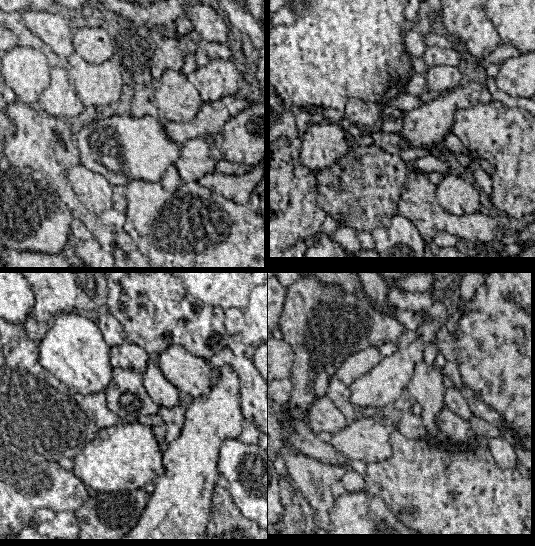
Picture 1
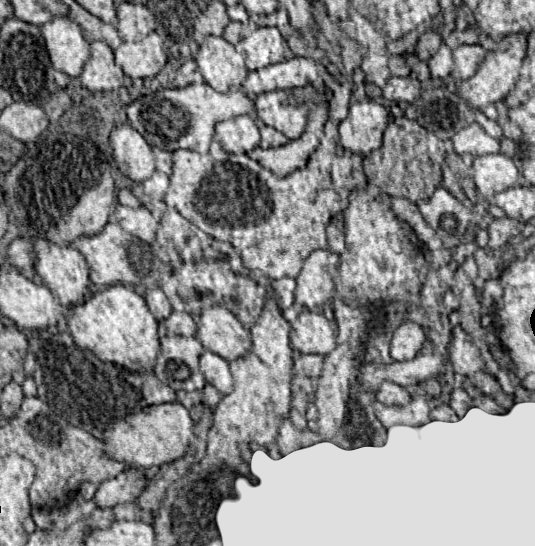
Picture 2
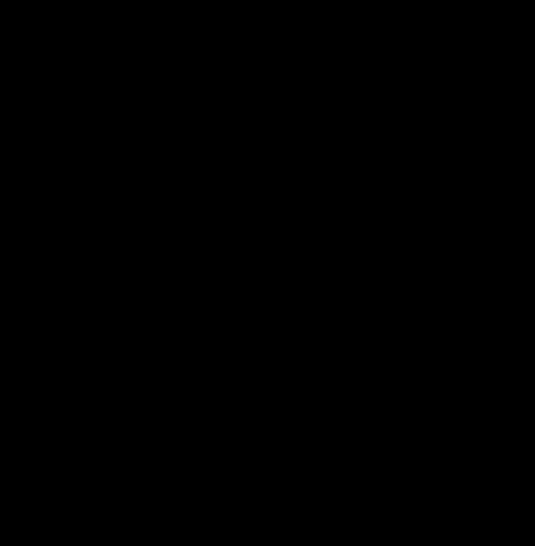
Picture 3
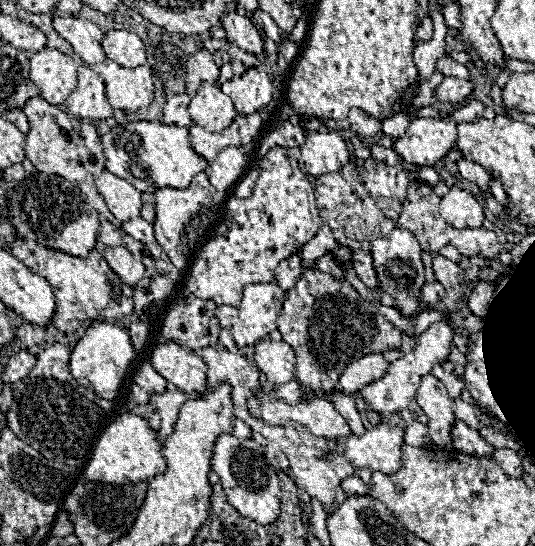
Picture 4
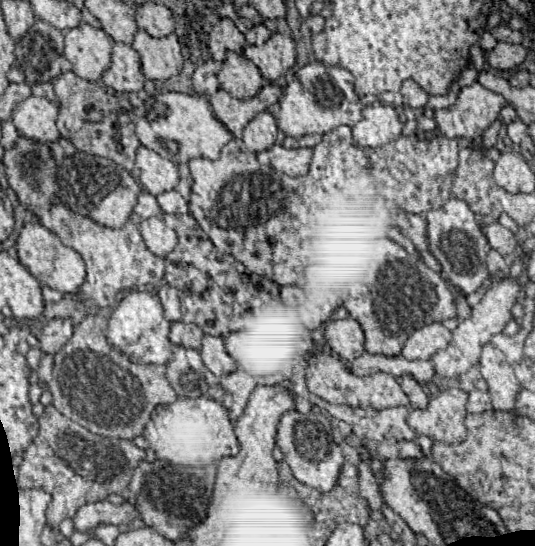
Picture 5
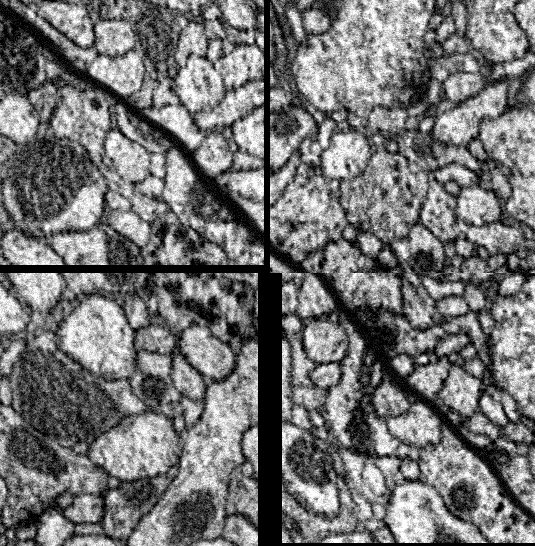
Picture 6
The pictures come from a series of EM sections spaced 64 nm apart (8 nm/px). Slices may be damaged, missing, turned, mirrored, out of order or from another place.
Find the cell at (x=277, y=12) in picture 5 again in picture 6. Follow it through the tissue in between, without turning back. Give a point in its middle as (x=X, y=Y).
(x=236, y=10)

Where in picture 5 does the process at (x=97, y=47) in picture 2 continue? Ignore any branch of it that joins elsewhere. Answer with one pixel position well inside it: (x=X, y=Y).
(x=125, y=76)

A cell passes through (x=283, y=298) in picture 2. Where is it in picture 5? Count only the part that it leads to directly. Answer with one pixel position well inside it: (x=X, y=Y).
(x=290, y=295)

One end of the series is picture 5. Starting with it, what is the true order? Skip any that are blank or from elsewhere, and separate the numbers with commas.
5, 4, 1, 6, 2

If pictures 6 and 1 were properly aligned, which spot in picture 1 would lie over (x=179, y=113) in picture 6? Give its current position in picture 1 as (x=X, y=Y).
(x=157, y=121)

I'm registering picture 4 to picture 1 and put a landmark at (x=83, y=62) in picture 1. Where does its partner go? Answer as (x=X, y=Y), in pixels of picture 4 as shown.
(x=111, y=66)

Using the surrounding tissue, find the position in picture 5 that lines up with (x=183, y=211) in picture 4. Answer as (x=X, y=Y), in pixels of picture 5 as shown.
(x=215, y=179)

